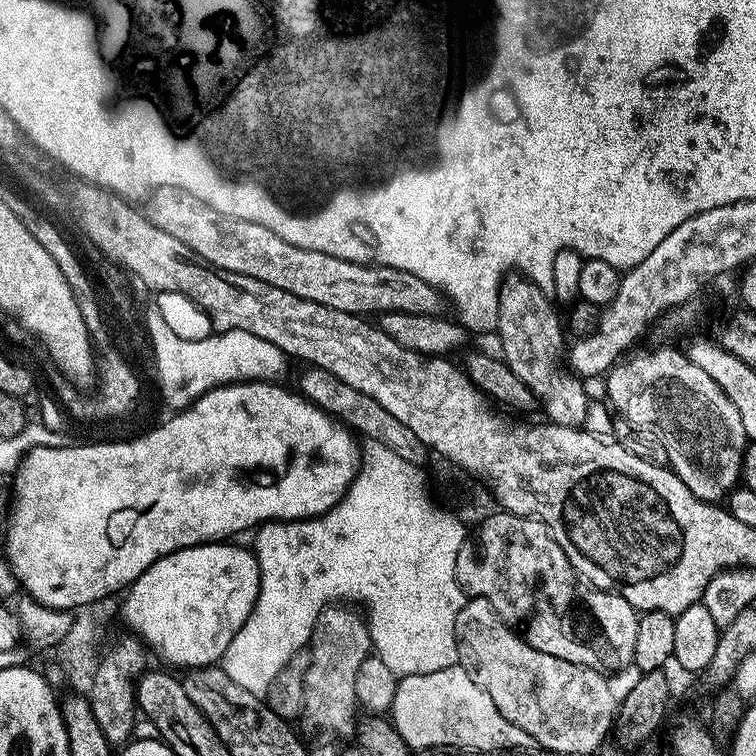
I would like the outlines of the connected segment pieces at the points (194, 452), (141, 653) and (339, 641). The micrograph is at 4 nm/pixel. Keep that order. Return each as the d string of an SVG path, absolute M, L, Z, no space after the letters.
M249 380L223 384L199 396L187 408L172 414L165 424L152 428L148 436L136 436L133 440L112 440L109 444L72 444L69 448L41 447L33 449L22 460L14 473L16 496L11 497L7 513L8 541L5 542L6 559L22 585L23 591L33 600L51 608L75 610L87 603L98 601L107 595L120 594L142 575L152 563L162 556L169 556L183 548L199 544L214 544L236 538L239 532L255 530L261 524L274 520L313 520L326 514L348 492L362 463L362 448L351 427L331 417L317 404L305 400L299 391L283 388L280 382Z
M127 634L109 643L103 651L94 687L88 695L89 703L94 710L95 720L103 730L103 736L111 747L118 748L127 745L135 735L138 721L138 705L136 703L135 682L149 669L149 649L140 638L134 634Z
M323 608L318 614L310 641L310 670L306 670L306 694L302 720L332 738L357 735L358 705L354 681L362 662L373 651L367 619L352 608Z

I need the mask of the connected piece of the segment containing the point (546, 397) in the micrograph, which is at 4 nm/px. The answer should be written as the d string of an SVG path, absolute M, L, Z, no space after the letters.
M510 271L504 276L499 288L498 298L498 322L496 323L496 338L500 340L500 356L510 370L530 388L532 393L540 401L542 410L547 414L545 416L551 423L564 425L567 428L581 427L588 414L588 400L581 379L575 378L573 373L560 360L564 348L564 322L556 309L555 303L551 297L541 290L531 279L522 275L518 271Z

